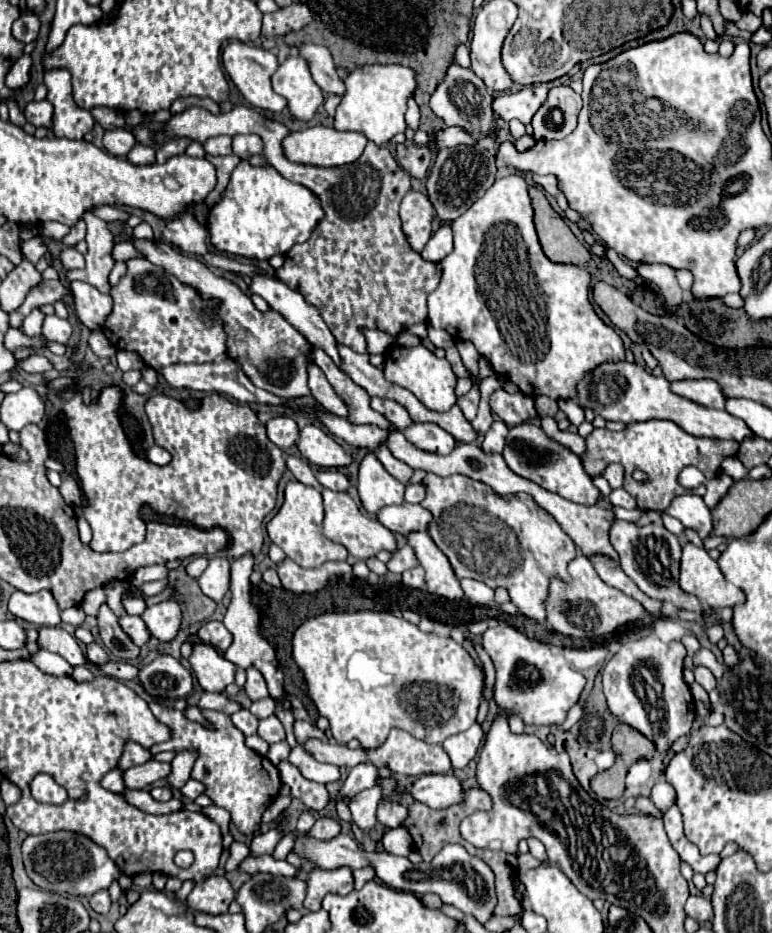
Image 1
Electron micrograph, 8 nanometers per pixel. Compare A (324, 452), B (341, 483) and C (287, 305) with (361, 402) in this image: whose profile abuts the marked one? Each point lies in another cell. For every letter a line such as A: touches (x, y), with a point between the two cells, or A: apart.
A: apart
B: apart
C: touches (328, 355)

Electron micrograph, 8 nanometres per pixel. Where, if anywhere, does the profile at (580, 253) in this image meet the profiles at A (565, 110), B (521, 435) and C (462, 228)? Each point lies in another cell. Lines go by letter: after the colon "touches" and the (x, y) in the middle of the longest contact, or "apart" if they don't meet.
A: apart
B: apart
C: touches (539, 241)

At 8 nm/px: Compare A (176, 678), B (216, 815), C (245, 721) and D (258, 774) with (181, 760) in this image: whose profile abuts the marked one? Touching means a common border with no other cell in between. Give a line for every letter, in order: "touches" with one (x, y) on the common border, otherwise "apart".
A: apart
B: apart
C: apart
D: touches (194, 760)

